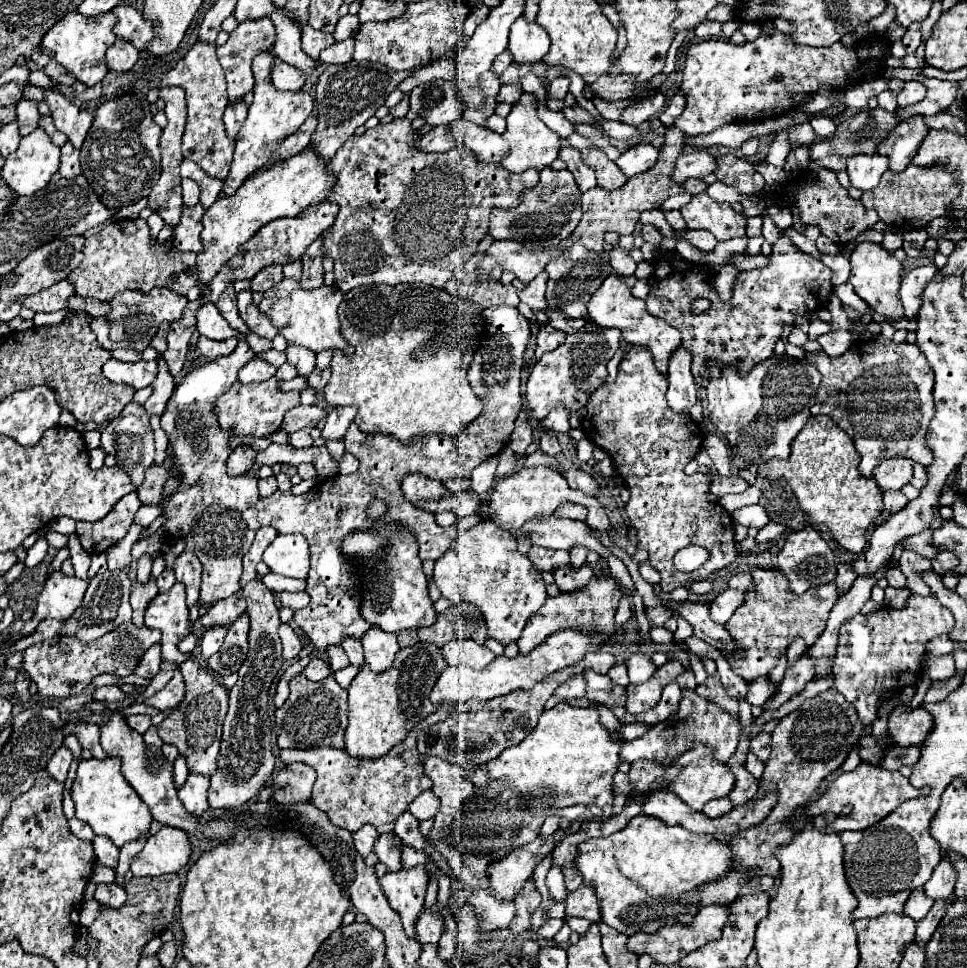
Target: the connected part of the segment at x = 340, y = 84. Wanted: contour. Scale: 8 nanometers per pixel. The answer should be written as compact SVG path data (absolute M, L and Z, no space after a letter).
M350 61L346 65L326 65L314 85L314 113L318 117L318 125L312 133L312 147L320 161L328 161L338 147L344 145L348 137L354 135L354 129L364 125L366 119L374 115L374 111L384 105L386 97L396 89L396 85L408 77L412 71L388 71L382 63L356 63Z

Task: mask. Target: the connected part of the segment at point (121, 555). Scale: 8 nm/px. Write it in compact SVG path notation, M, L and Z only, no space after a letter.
M132 525L128 535L124 539L120 539L114 547L110 547L106 551L106 561L108 561L108 569L116 571L116 569L124 569L132 563L132 555L130 555L130 547L134 541L138 541L138 533L142 531L142 527Z

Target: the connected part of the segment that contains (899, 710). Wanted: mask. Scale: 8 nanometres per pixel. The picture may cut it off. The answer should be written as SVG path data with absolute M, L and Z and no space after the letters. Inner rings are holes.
M898 705L888 717L888 737L900 747L920 745L924 735L928 735L928 727L932 727L932 717L922 707L910 709Z

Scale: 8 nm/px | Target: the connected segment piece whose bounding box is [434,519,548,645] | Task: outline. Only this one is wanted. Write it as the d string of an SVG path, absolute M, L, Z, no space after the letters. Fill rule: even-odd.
M482 519L476 527L460 535L460 539L436 561L434 583L450 605L462 603L478 609L486 623L486 635L502 645L520 639L528 619L544 605L546 585L532 561L516 549L516 537L496 527L490 519Z

